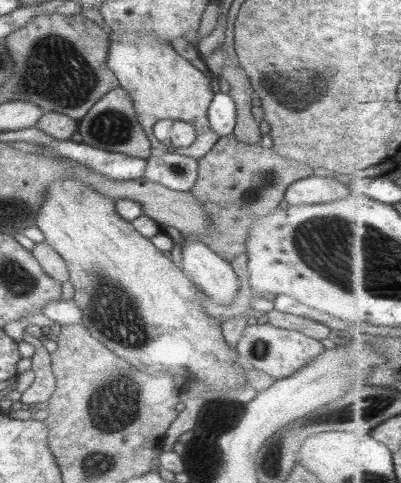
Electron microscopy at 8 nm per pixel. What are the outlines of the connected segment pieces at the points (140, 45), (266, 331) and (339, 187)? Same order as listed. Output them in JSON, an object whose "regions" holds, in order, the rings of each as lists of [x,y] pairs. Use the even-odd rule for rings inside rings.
{"regions":[[[[122,34],[111,38],[106,66],[117,79],[119,87],[129,93],[127,96],[133,103],[137,123],[141,125],[151,147],[160,152],[171,149],[159,142],[152,132],[155,122],[163,119],[183,120],[193,126],[195,140],[177,150],[181,155],[200,159],[217,142],[220,136],[209,128],[207,122],[207,108],[214,94],[209,85],[210,79],[205,72],[199,72],[195,66],[179,57],[165,39],[150,38],[144,34]]],[[[253,324],[246,326],[242,336],[236,344],[238,364],[245,371],[251,369],[264,372],[269,378],[282,379],[298,371],[304,364],[307,364],[314,356],[323,352],[327,342],[321,342],[294,332],[291,330],[275,328],[269,324]]],[[[313,174],[292,183],[284,192],[284,200],[287,205],[321,204],[345,198],[347,194],[350,193],[343,178],[339,182],[337,176]]]]}

